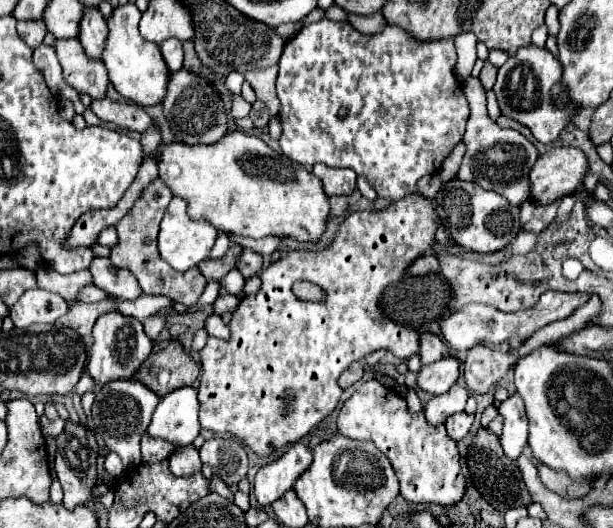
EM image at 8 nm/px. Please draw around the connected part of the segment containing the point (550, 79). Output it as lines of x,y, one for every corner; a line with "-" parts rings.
530,44
518,50
518,54
510,56
510,60
498,70
498,78
492,90
496,94
498,106
504,116
530,128
530,132
538,142
552,144
574,116
574,108
558,110
556,106
550,106
550,88
560,80
562,80
560,62
546,48
538,48

